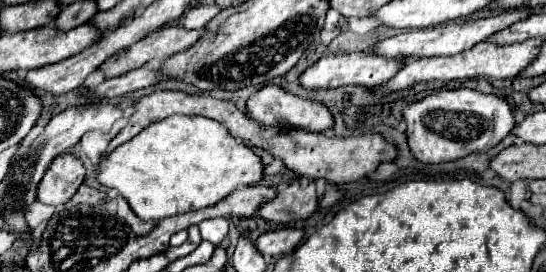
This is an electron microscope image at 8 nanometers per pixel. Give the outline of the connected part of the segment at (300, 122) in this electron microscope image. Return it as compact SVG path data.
M266 85L260 91L256 91L250 99L248 99L248 115L262 123L264 127L274 127L274 121L278 125L288 125L294 129L306 129L306 131L314 131L314 133L326 133L334 129L334 117L330 113L328 107L324 107L322 103L316 101L308 101L308 99L300 99L292 93L286 93L284 89L280 89L278 85Z

